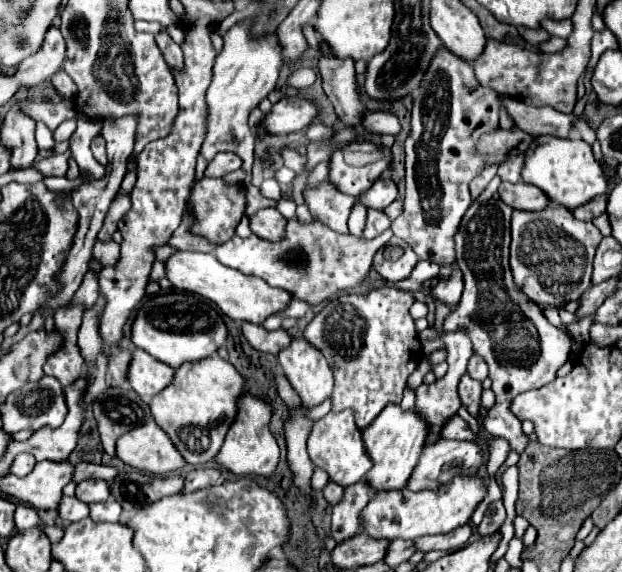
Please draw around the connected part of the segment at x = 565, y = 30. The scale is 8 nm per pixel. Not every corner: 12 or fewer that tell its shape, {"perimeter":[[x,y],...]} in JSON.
{"perimeter":[[544,18],[540,28],[550,36],[566,38],[572,34],[572,22]]}

